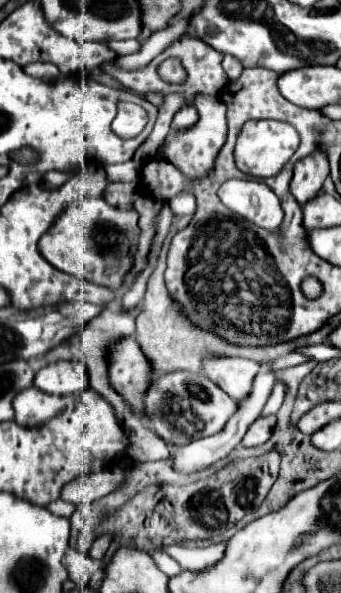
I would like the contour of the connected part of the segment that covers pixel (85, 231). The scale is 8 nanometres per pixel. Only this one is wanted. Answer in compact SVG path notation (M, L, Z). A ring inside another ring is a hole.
M95 164L95 172L83 178L83 194L77 202L69 204L57 222L41 236L41 256L61 272L79 276L99 286L119 290L125 284L125 276L131 268L133 254L139 238L139 214L131 210L113 208L103 198L103 184L107 184L105 170Z

